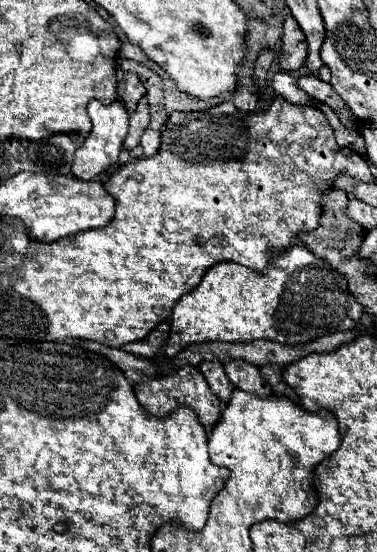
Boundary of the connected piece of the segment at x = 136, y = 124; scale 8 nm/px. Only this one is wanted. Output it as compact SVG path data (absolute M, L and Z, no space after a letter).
M144 96L144 98L138 102L136 110L130 114L130 130L128 130L128 136L126 136L126 140L124 140L124 148L126 148L126 150L138 146L142 134L146 132L146 128L148 128L148 124L150 124L150 110L148 110L148 108L150 108L150 106L148 106L148 100L146 100L146 96Z

